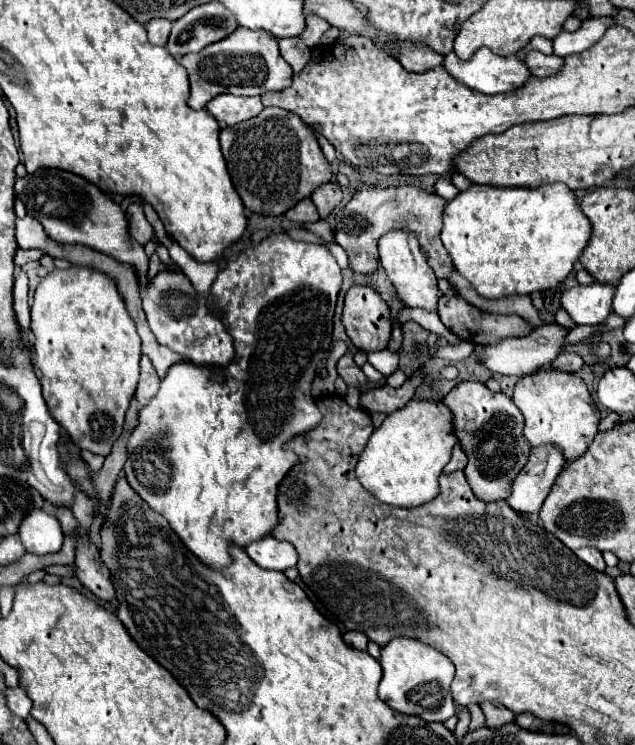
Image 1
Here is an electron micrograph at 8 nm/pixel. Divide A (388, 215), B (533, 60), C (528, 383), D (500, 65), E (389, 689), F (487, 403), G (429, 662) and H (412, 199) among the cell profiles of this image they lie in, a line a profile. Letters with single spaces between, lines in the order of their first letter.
A H
B
C
D
E G
F

